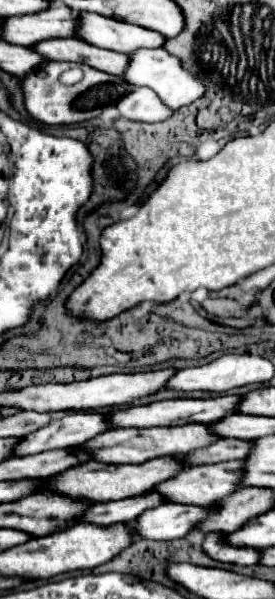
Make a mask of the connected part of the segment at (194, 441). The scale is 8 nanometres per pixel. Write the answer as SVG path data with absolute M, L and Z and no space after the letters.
M189 423L189 425L181 425L181 427L151 427L151 429L125 429L125 431L109 429L107 433L99 433L97 437L93 437L73 449L81 449L81 451L87 449L85 453L91 453L93 461L107 463L107 465L125 465L125 463L139 465L139 463L145 463L155 457L189 453L193 449L201 449L201 447L217 441L207 431L209 429L205 429L205 425L199 425L199 423Z

